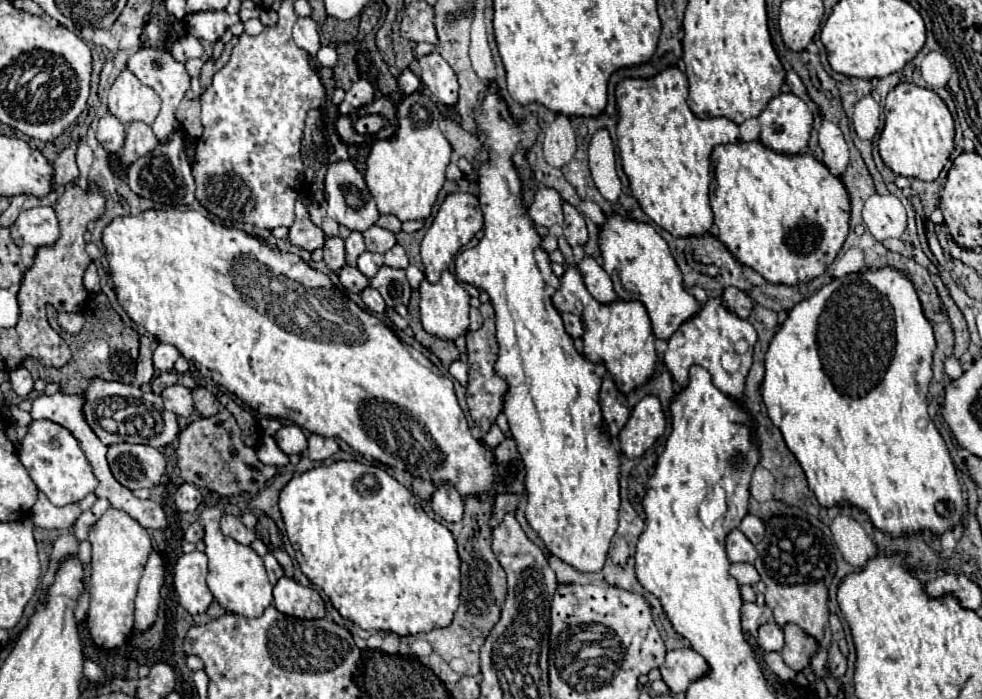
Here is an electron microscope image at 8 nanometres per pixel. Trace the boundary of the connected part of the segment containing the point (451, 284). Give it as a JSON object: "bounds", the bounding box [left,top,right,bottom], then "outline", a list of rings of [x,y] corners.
{"bounds":[418,271,470,341],"outline":[[[444,271],[438,283],[430,283],[428,279],[424,279],[418,291],[420,291],[420,321],[430,335],[454,341],[456,337],[468,331],[470,295],[464,291],[464,287],[456,281],[456,277],[450,271]]]}

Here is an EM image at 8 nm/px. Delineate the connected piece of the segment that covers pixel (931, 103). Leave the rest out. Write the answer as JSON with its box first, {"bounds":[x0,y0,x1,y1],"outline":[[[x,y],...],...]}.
{"bounds":[878,83,954,181],"outline":[[[914,83],[896,85],[886,97],[878,151],[896,175],[934,181],[954,151],[954,121],[946,103],[932,89]]]}

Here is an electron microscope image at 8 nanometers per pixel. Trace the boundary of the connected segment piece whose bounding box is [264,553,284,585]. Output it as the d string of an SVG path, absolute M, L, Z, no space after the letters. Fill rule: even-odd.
M268 553L268 555L264 555L264 565L266 565L266 571L268 571L270 583L272 583L272 585L276 585L276 581L284 575L284 573L282 573L280 563L274 559L274 555L272 555L272 553Z

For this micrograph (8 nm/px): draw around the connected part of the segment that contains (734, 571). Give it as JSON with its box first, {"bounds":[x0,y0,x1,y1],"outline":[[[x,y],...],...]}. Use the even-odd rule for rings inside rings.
{"bounds":[730,563,758,585],"outline":[[[732,563],[730,575],[736,579],[738,585],[754,585],[758,581],[758,571],[752,563]]]}

